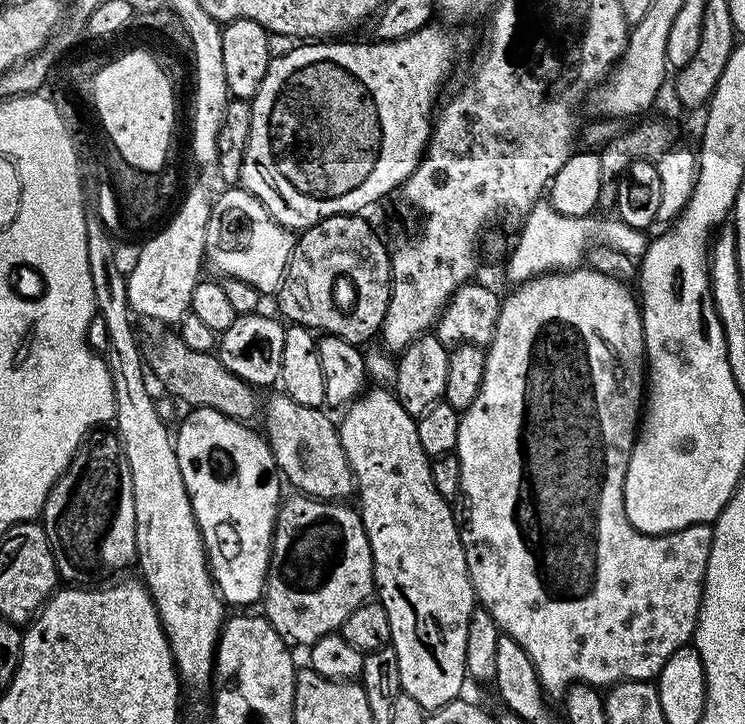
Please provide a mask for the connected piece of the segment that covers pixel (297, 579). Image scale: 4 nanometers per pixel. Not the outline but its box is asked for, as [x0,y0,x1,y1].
[262,494,374,646]

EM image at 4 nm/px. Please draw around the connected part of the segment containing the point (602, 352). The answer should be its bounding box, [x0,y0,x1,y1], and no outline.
[455,266,712,697]

